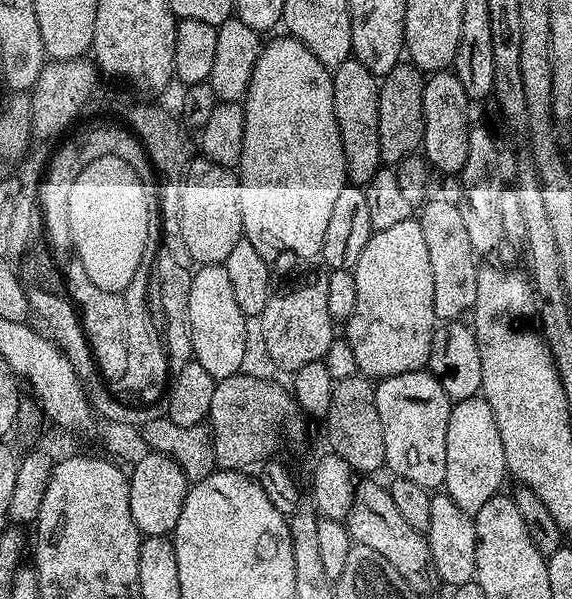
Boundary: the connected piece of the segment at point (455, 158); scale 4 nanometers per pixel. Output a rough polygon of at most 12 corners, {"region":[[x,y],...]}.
{"region":[[452,70],[423,89],[423,155],[434,172],[465,168],[469,95]]}

